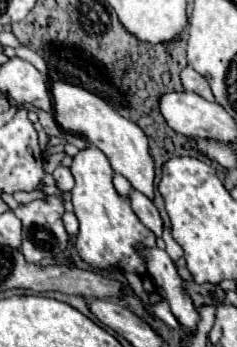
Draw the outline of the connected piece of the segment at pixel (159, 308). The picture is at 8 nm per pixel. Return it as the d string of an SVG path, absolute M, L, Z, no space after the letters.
M165 297L153 305L155 315L173 329L179 330L180 325L170 310L169 303Z

